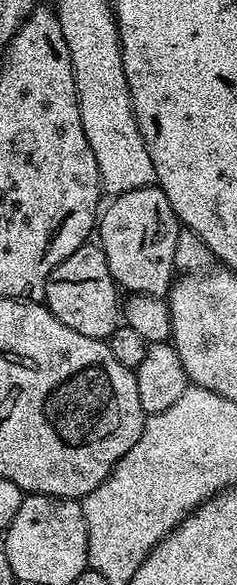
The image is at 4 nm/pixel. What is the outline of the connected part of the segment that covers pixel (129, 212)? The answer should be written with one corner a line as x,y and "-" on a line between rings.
149,186
121,192
113,200
116,201
103,209
98,220
98,243
106,254
110,274
125,293
167,297
177,275
174,242
178,242
182,225
166,194
159,186

